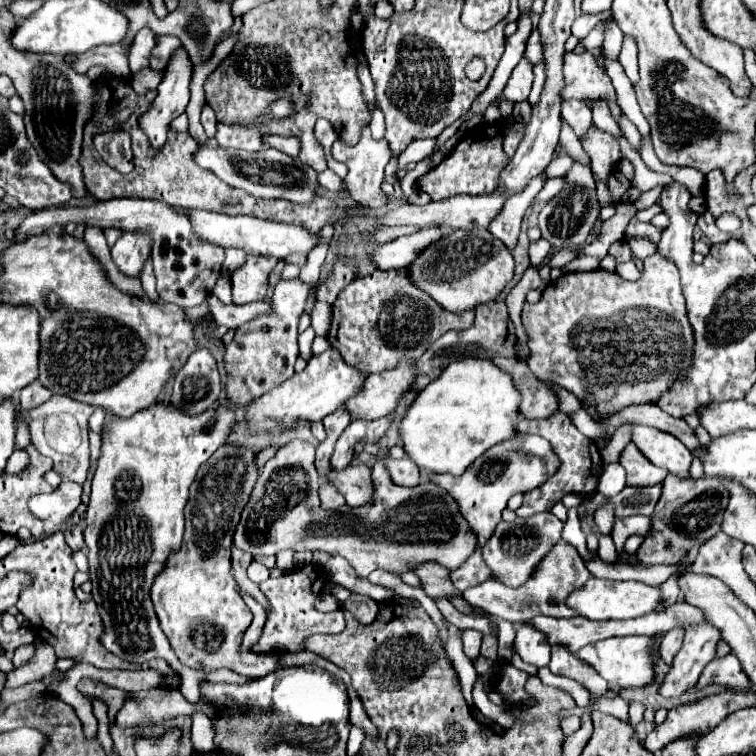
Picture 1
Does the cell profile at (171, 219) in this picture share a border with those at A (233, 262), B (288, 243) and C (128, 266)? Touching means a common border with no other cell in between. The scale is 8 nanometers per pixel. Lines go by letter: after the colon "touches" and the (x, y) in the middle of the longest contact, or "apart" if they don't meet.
A: touches (223, 259)
B: touches (200, 238)
C: touches (149, 239)

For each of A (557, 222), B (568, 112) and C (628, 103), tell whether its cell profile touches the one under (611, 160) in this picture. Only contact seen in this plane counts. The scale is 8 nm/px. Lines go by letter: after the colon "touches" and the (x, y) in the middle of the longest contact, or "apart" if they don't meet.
A: touches (596, 185)
B: touches (586, 130)
C: apart

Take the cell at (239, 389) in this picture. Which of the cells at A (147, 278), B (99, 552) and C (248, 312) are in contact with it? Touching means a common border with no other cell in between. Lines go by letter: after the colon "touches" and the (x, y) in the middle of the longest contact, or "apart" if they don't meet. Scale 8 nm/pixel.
A: apart
B: touches (228, 404)
C: touches (255, 316)

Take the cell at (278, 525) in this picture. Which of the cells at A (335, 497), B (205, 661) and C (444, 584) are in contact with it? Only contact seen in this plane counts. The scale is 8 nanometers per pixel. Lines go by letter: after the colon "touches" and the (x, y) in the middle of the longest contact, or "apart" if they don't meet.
A: touches (327, 509)
B: touches (243, 508)
C: touches (432, 561)

